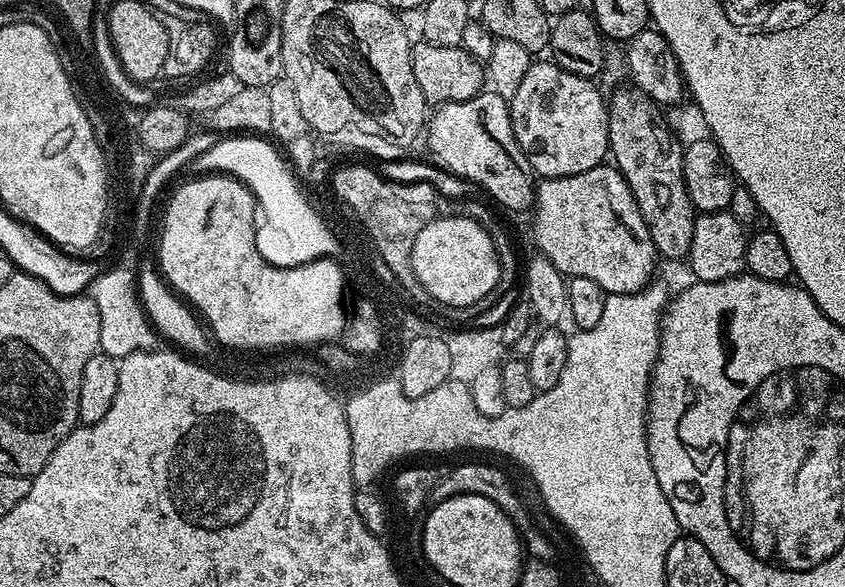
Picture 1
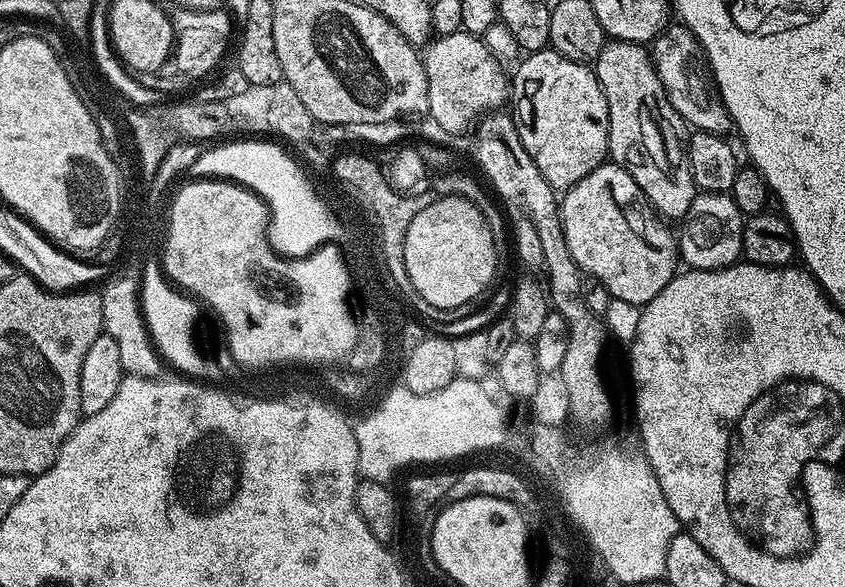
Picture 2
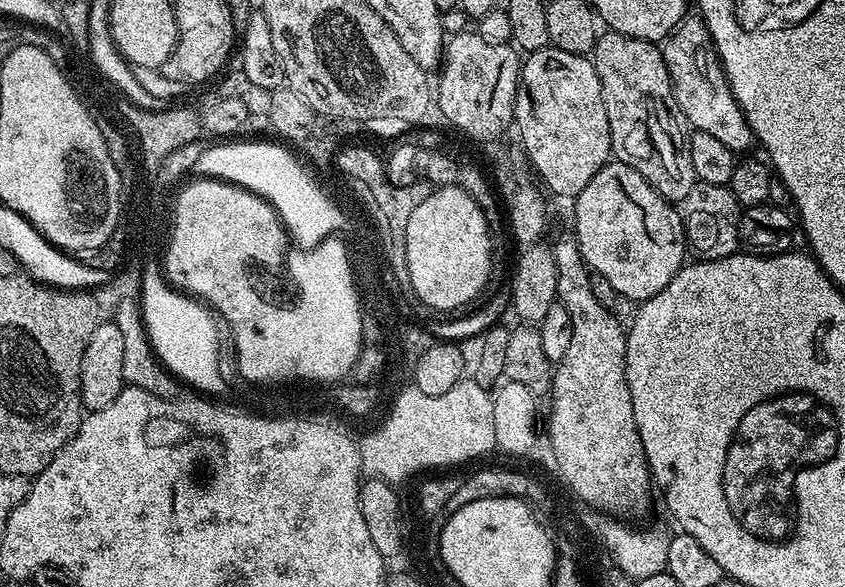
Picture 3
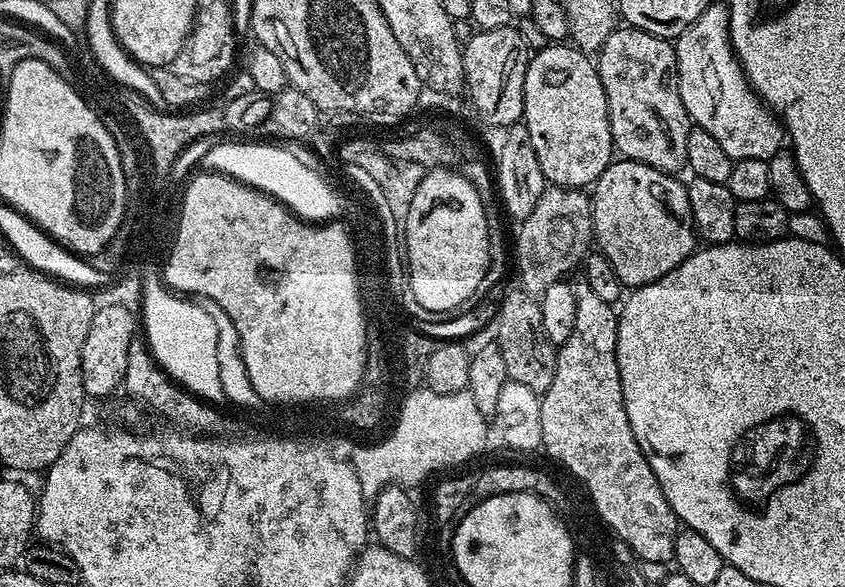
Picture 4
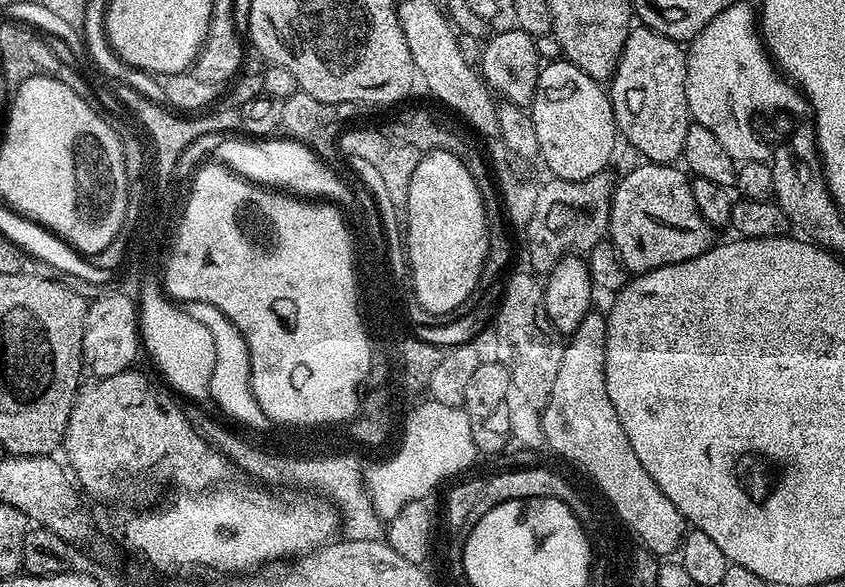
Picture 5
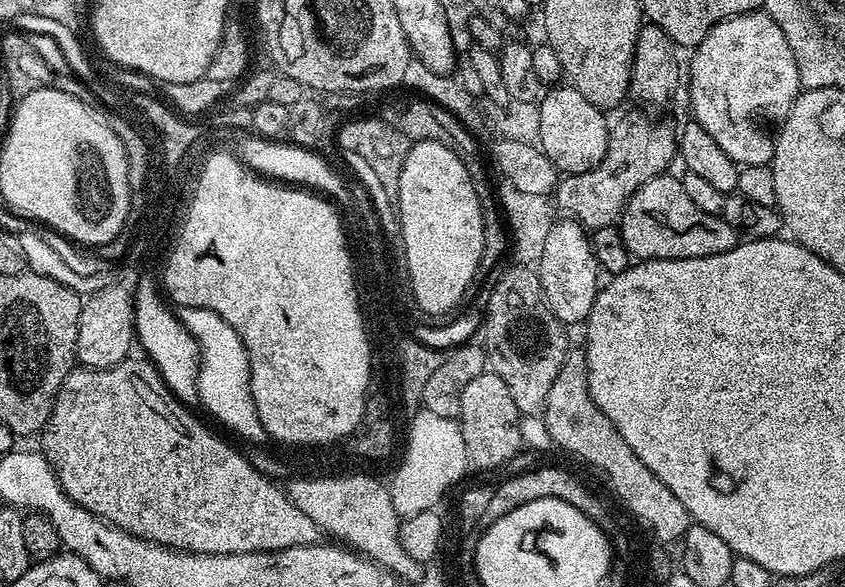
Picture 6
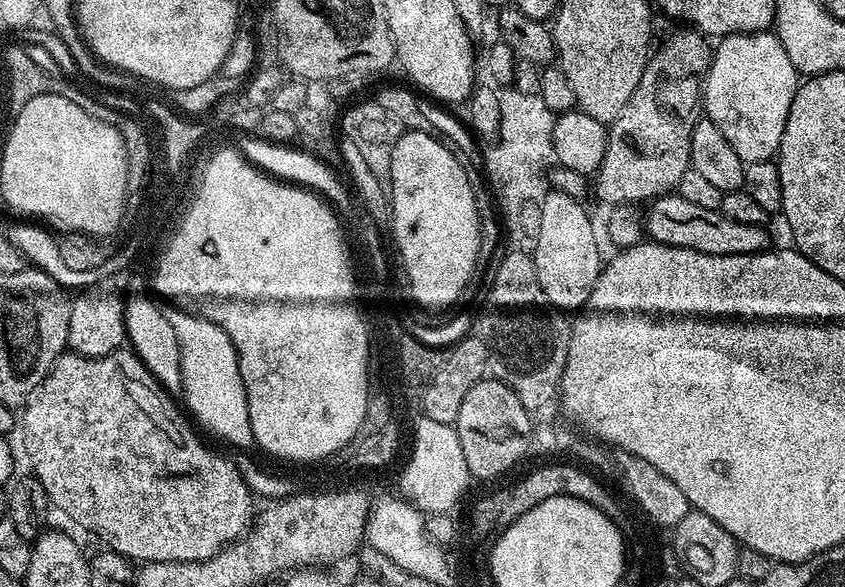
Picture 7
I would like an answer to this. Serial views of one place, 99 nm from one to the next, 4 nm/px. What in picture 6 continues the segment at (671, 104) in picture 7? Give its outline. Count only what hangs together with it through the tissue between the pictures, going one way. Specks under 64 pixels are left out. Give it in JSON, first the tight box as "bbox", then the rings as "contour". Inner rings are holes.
{"bbox":[554,116,678,230],"contour":[[[624,116],[611,125],[606,154],[594,170],[580,176],[565,175],[554,193],[554,204],[561,213],[589,230],[611,228],[619,221],[628,200],[650,178],[669,171],[668,163],[678,156],[678,136],[664,124],[655,124],[648,116]]]}

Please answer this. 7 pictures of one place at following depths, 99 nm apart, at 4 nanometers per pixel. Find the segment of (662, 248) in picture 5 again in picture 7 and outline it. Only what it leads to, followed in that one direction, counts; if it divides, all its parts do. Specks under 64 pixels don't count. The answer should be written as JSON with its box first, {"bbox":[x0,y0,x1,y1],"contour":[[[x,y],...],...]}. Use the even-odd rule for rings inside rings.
{"bbox":[644,194,769,256],"contour":[[[679,194],[657,196],[647,205],[644,227],[649,241],[678,246],[686,250],[698,250],[707,256],[733,256],[734,254],[754,254],[769,247],[768,228],[763,224],[745,226],[726,218],[719,210],[706,210],[694,202],[686,202]]]}

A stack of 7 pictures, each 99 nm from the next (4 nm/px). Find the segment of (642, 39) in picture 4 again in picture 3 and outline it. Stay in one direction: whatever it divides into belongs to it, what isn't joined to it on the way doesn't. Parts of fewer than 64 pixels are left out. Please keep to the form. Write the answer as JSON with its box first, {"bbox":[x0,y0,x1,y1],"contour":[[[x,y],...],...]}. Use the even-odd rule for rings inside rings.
{"bbox":[592,30,698,202],"contour":[[[611,30],[605,33],[601,33],[596,39],[592,61],[603,88],[602,102],[606,102],[606,118],[610,122],[610,138],[612,139],[612,156],[621,160],[626,166],[638,170],[638,174],[642,174],[642,178],[646,178],[646,182],[650,182],[650,186],[654,186],[654,190],[662,194],[662,198],[682,202],[698,181],[694,174],[694,166],[690,162],[689,133],[684,132],[686,121],[674,98],[664,53],[653,41],[635,39]]]}

